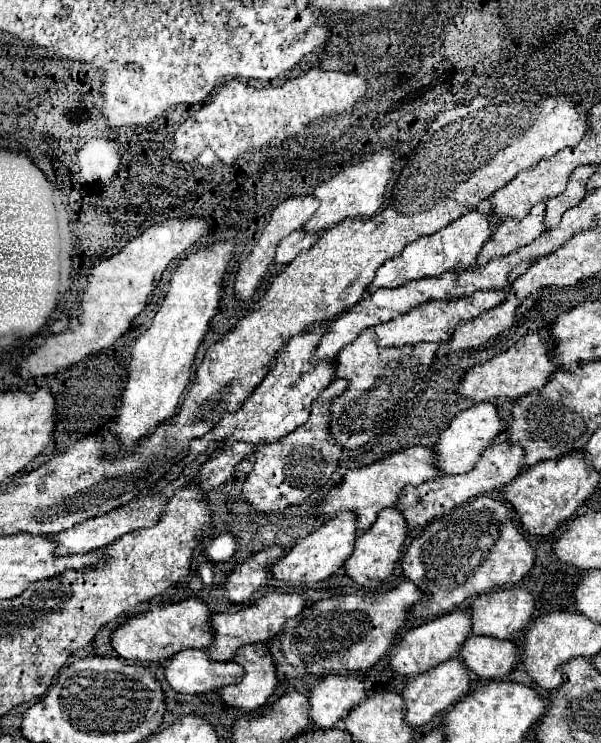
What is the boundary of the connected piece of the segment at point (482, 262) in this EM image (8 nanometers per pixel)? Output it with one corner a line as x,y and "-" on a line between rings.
545,201
537,203
525,219
505,221
499,227
495,227
489,241
483,245
477,257
477,267
485,267
491,259
501,259
511,251
517,251
519,247
525,247
527,243
535,241
545,231
543,213
545,213

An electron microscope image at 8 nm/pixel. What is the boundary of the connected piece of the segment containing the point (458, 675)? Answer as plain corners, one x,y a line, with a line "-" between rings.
459,657
449,659
441,665
437,665
435,669
417,675
415,679
411,679
407,683
407,687
403,689
403,699
407,703
405,721
413,727
429,723
437,713
451,709
459,699
469,695
469,689
471,689
471,671
467,671
467,665

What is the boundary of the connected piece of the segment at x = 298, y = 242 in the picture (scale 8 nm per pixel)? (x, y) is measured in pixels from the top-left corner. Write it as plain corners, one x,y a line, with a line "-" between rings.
303,229
293,231
291,235
287,235
285,239
281,239
279,247
277,247
277,255
275,255
275,263
277,265
287,265
291,263
303,249
309,249
317,239
321,237
321,233
309,235

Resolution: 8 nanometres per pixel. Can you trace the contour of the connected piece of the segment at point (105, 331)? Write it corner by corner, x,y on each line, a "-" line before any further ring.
191,217
191,219
167,219
159,225
149,227
145,233
129,241
117,255
101,261
89,275
89,283
85,289
85,303
81,307
81,315
77,315
79,323
73,329
67,329
61,335
49,337
43,345
39,345
29,361
23,361
19,367
21,377
39,377
59,373
75,363
79,363
89,353
109,349
121,339
129,329
133,319
145,309
149,295
155,289
155,283
161,279
161,273
169,265
169,261
177,259
187,247
195,245
209,227
209,219

